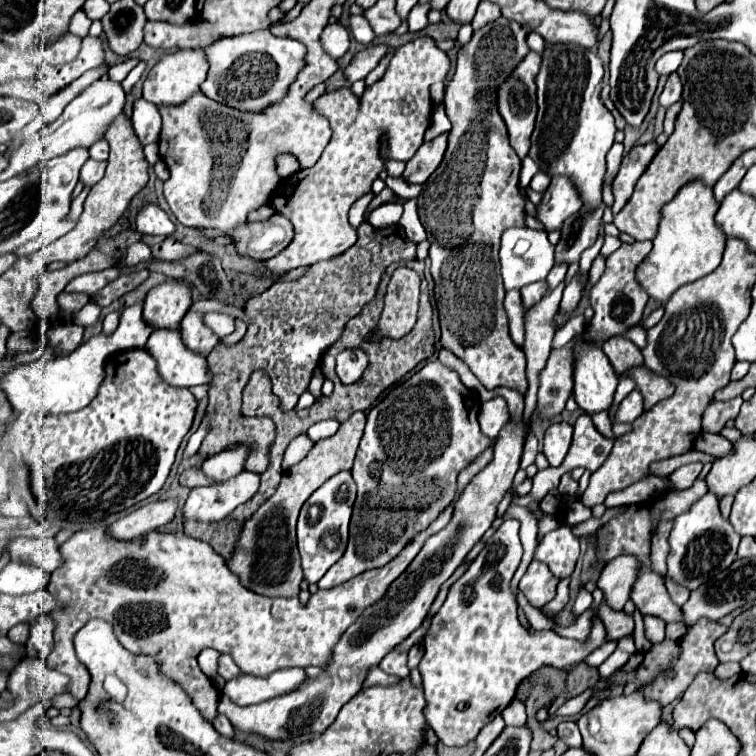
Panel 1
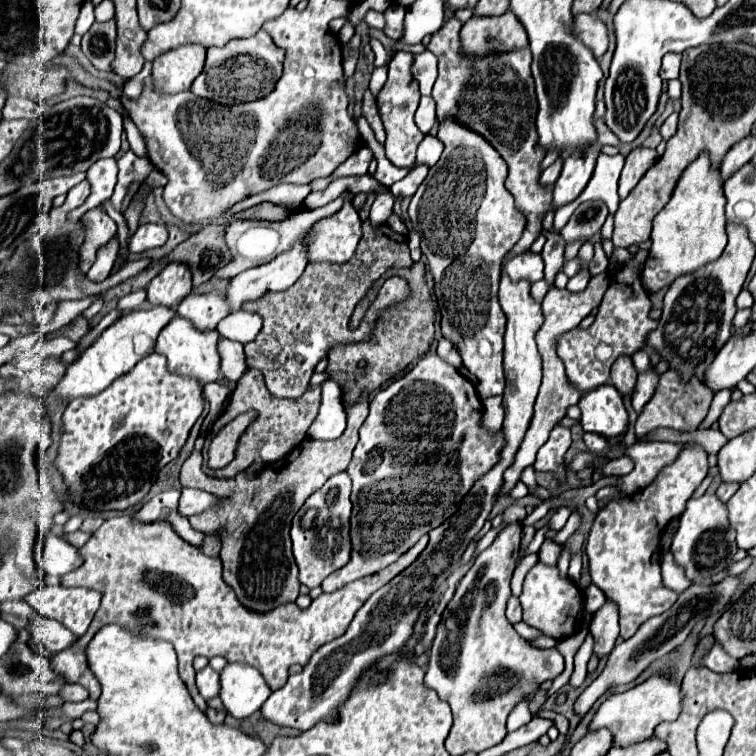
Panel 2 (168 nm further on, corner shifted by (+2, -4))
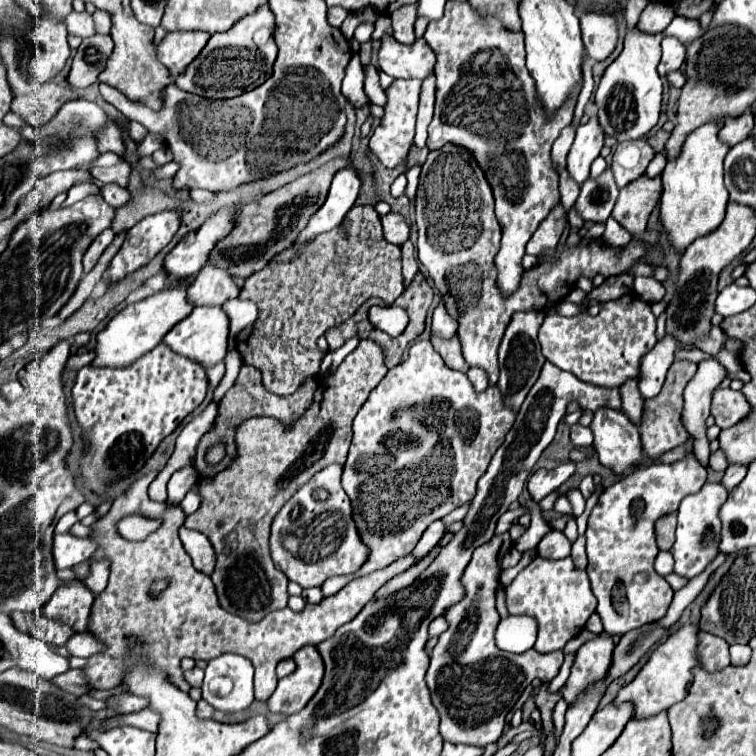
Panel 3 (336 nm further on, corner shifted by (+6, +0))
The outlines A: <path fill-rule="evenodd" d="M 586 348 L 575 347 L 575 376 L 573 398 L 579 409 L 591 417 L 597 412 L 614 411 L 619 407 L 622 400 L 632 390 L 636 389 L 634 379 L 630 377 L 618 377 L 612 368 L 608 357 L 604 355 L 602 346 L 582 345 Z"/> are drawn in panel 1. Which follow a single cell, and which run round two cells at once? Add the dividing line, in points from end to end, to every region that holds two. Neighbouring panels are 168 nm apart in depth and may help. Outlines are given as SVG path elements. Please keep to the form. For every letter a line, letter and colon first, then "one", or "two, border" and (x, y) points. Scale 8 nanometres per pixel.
A: two, border (619, 377), (615, 386), (613, 401), (609, 406), (610, 410)

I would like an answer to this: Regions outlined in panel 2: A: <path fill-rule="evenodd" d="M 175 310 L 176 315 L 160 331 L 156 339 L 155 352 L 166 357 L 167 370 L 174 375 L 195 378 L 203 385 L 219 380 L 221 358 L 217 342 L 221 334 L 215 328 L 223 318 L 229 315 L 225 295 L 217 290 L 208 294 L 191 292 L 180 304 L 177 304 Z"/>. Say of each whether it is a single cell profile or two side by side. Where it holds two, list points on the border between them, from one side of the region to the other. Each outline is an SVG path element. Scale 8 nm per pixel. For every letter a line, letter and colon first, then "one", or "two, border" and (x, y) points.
A: two, border (176, 315), (187, 318), (200, 330), (214, 329)

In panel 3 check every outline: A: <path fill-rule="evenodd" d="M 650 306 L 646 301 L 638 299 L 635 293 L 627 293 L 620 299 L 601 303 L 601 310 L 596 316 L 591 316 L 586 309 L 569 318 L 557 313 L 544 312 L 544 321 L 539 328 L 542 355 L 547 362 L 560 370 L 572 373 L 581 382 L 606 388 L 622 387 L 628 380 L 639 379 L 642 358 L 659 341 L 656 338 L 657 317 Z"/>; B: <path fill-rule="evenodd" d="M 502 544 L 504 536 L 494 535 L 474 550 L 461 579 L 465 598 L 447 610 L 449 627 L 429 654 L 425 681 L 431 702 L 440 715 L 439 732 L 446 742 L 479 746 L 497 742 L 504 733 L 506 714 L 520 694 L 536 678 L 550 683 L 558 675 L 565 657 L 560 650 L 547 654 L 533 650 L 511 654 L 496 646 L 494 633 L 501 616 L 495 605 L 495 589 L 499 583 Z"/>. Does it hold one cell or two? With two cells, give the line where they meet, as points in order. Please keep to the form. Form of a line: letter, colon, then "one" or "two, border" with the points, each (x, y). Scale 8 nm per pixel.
A: one
B: one

